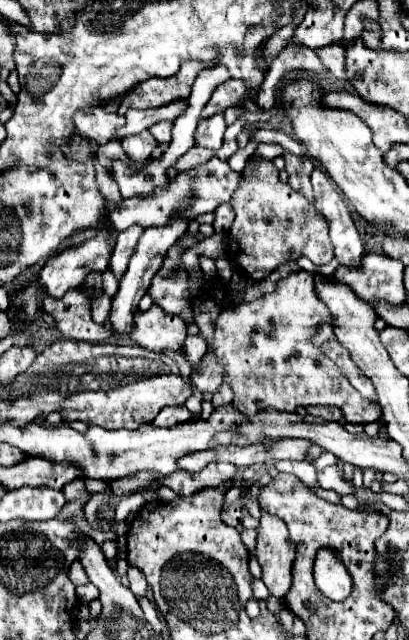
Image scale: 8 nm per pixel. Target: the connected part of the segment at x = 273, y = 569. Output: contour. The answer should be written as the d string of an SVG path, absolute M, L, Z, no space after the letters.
M262 511L256 533L256 557L264 571L262 581L274 597L282 599L292 585L290 569L292 559L296 557L296 545L288 535L286 523L278 515L272 515L268 511Z

